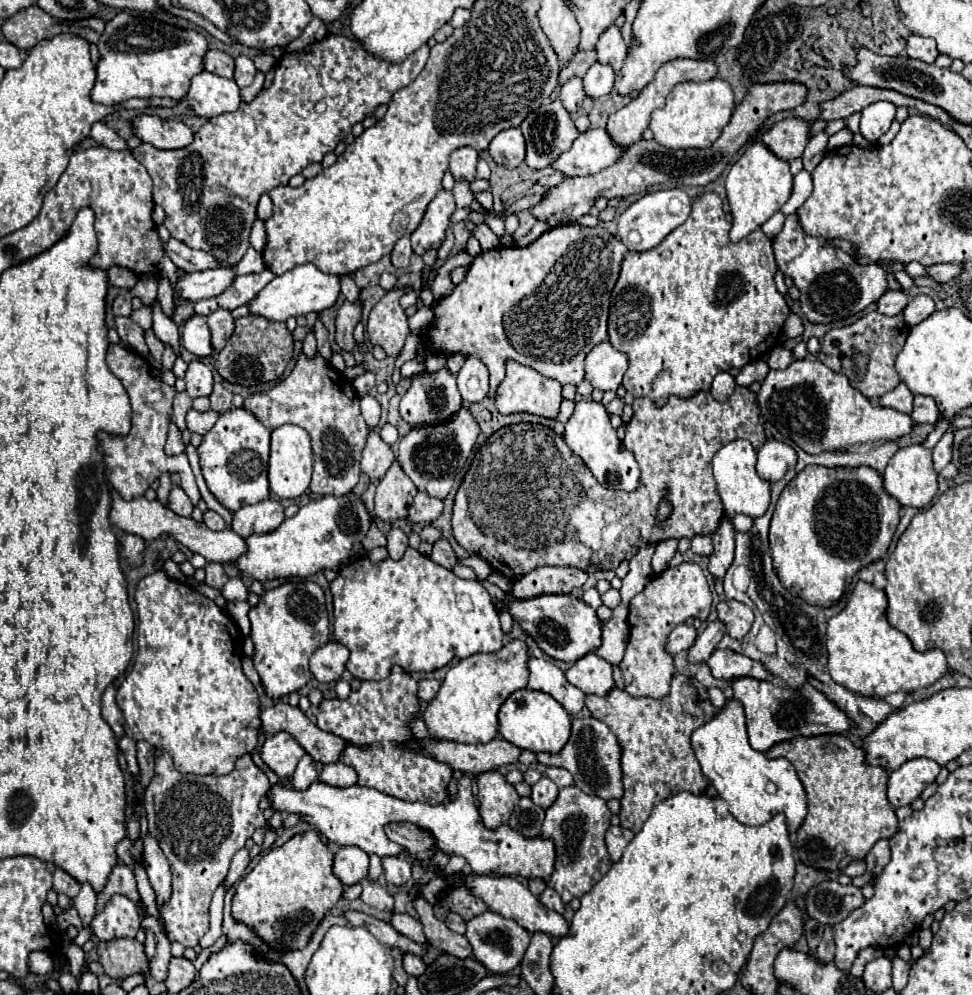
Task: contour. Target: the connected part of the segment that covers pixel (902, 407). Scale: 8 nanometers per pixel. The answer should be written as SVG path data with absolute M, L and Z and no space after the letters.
M898 384L892 392L884 394L878 400L878 404L886 406L886 408L896 408L898 412L904 412L904 414L910 414L912 412L912 398L914 398L914 394L908 390L908 386Z

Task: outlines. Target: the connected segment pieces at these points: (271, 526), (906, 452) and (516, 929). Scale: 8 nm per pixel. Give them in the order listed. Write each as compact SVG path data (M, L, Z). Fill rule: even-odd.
M262 500L252 506L242 506L234 512L232 530L242 538L252 534L274 532L284 522L284 506L278 500Z
M912 444L906 448L900 448L888 462L884 470L884 488L890 496L894 496L902 506L914 506L924 508L932 502L932 498L938 492L938 474L932 468L932 452L924 448L922 444Z
M486 910L484 914L480 914L468 922L466 938L472 944L474 958L482 966L486 966L486 970L492 974L508 974L510 970L514 970L520 964L520 960L530 944L530 934L522 926L518 926L514 920L502 918L500 914L492 912L492 910Z

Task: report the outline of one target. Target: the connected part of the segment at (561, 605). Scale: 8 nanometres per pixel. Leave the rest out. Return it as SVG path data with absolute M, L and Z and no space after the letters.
M506 594L506 608L510 610L512 618L520 622L520 626L536 640L536 644L552 658L562 662L576 662L580 656L594 652L602 646L602 620L598 618L596 610L584 600L576 596L564 594L548 594L536 596L532 600L514 600L512 594Z

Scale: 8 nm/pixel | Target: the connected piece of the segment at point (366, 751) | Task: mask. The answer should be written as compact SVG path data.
M394 664L388 678L362 682L362 686L352 690L346 700L322 700L316 724L320 730L346 740L348 746L340 754L340 762L356 770L360 786L368 786L408 802L420 800L438 804L446 800L444 790L452 780L452 768L448 768L448 764L440 764L440 760L432 760L432 756L424 756L424 752L416 752L416 748L406 748L408 742L418 740L412 732L412 720L418 710L418 682Z

